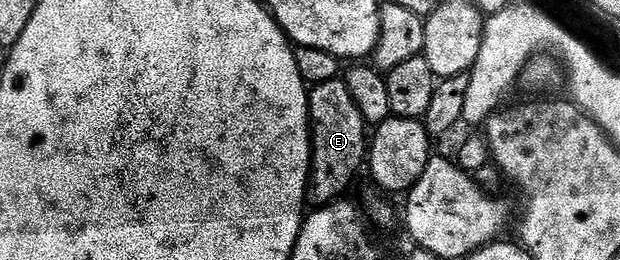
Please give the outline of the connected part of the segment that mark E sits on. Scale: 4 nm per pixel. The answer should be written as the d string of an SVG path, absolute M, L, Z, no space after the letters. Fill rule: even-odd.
M340 78L330 80L326 84L311 87L308 92L308 120L312 135L312 169L308 176L307 201L313 207L328 206L332 202L343 199L348 190L348 185L356 178L356 173L366 162L366 155L370 149L370 138L366 131L366 123L354 96L345 81Z

